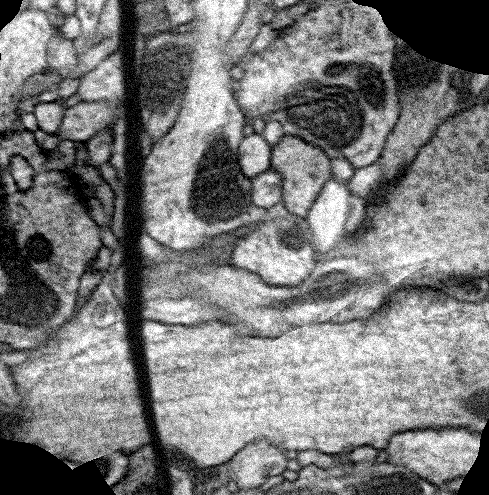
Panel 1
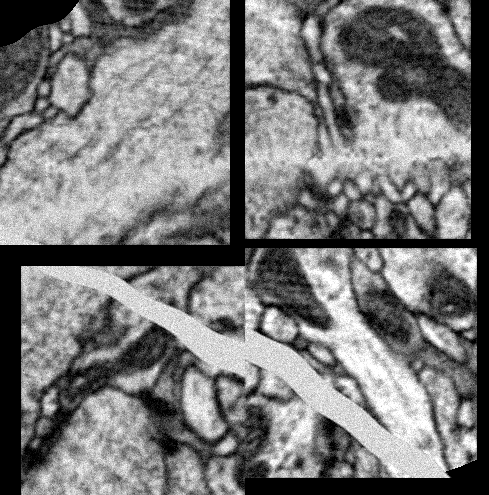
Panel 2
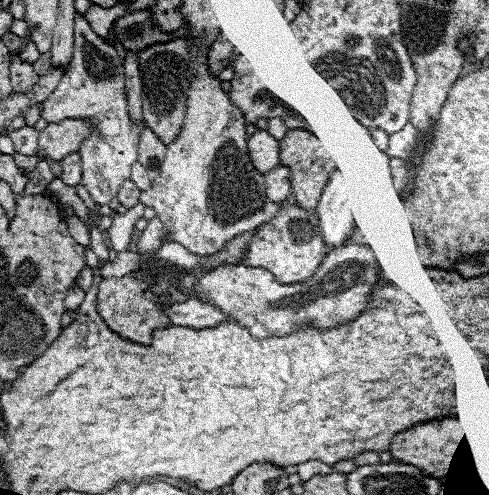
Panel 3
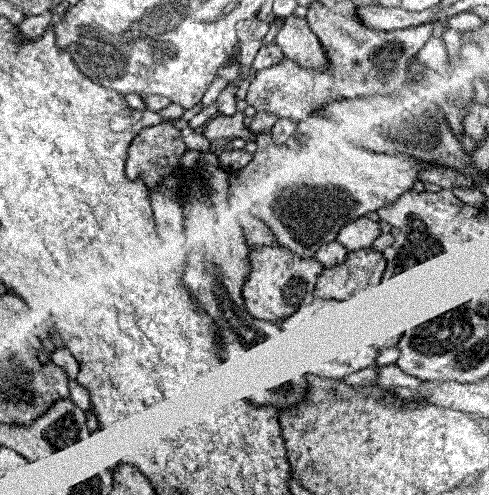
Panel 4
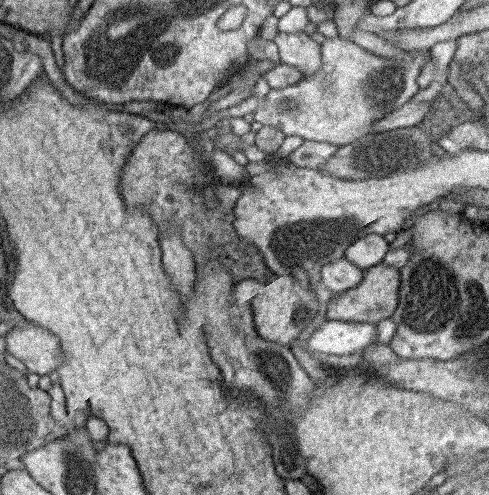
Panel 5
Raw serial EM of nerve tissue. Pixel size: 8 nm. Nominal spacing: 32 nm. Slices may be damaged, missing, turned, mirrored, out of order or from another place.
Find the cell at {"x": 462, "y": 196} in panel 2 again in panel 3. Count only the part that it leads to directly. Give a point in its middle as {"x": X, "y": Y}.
{"x": 56, "y": 141}

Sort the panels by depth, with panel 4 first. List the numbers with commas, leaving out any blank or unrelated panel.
4, 3, 1, 5, 2

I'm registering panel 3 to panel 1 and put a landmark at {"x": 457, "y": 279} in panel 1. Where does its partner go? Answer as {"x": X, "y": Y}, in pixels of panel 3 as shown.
{"x": 463, "y": 256}

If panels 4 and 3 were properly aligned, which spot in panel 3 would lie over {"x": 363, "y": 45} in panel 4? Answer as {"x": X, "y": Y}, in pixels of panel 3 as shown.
{"x": 83, "y": 78}

